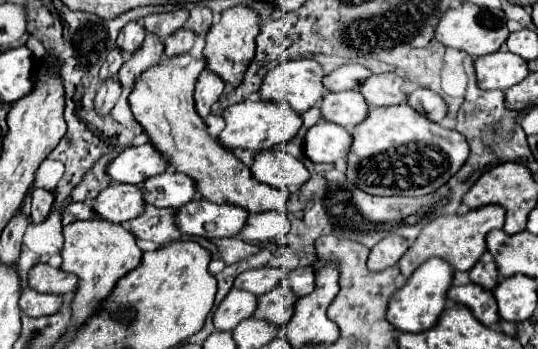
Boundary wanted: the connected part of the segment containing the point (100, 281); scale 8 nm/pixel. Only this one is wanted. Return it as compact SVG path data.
M90 219L90 221L74 221L62 229L64 235L64 247L62 247L62 269L66 273L74 273L80 279L80 285L76 289L74 299L74 313L72 313L72 325L68 331L72 333L78 329L84 321L90 319L100 307L100 303L106 299L106 295L114 289L120 277L124 277L128 271L140 265L142 251L136 245L136 237L126 231L118 223L108 223L102 219Z

